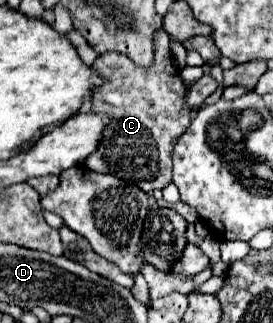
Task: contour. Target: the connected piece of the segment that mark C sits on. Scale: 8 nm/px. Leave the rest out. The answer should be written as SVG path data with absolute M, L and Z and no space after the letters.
M163 28L155 32L153 36L155 54L153 54L153 64L149 68L139 68L131 60L119 58L117 52L99 54L91 66L103 78L103 84L93 88L91 112L107 114L109 124L105 126L97 152L93 152L89 160L85 160L85 166L99 174L113 174L121 180L129 180L131 184L137 184L143 192L153 192L171 182L171 150L173 150L171 140L175 136L181 136L185 128L191 124L191 110L185 104L185 86L179 76L179 70L173 66L169 42L171 38Z

